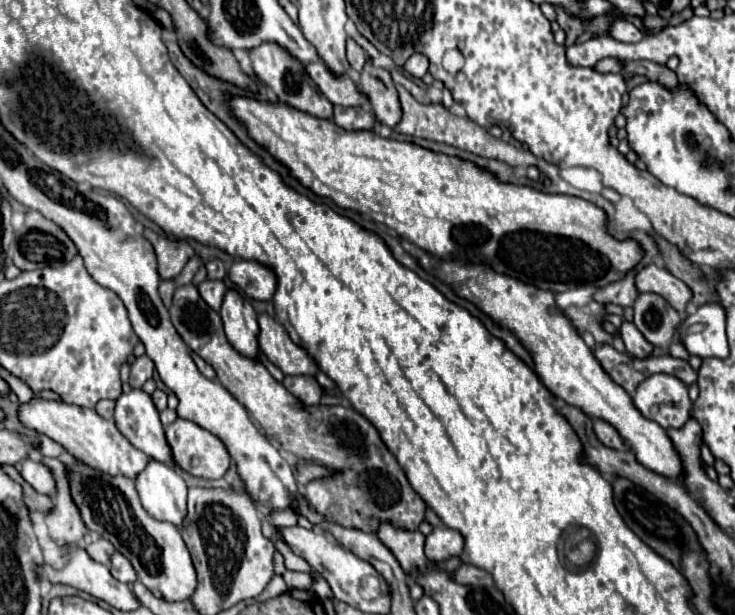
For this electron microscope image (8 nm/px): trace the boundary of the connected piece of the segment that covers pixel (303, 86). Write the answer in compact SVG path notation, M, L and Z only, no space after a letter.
M260 43L258 47L254 49L248 49L248 55L252 59L252 69L256 73L256 77L272 87L272 91L278 95L280 103L284 105L290 105L298 111L304 111L304 113L310 113L314 117L320 117L320 119L332 119L332 113L334 113L334 105L320 93L320 89L314 85L314 81L308 77L306 73L306 67L294 59L284 47L280 47L278 43Z

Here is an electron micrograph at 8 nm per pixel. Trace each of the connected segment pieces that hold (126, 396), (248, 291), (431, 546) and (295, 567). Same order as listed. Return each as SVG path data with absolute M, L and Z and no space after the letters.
M142 389L122 393L116 401L116 427L118 431L150 459L174 465L170 445L164 435L158 411L152 397Z
M234 261L228 269L228 277L250 299L268 301L276 291L276 275L272 275L272 269L256 261Z
M436 527L428 537L426 537L426 557L430 561L444 561L448 557L458 557L462 553L464 539L458 531L448 529L448 527Z
M276 539L276 547L280 549L280 553L282 553L284 559L286 559L286 569L292 569L292 571L306 571L306 573L312 571L310 565L308 565L308 561L302 559L302 557L298 557L298 555L294 555L282 539Z

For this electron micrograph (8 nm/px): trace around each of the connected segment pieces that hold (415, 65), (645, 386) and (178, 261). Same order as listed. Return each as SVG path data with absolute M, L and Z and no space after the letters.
M414 53L406 63L404 63L404 71L410 73L412 77L422 77L428 71L428 59L420 53Z
M650 375L642 381L634 395L634 407L662 429L682 427L690 419L692 401L688 387L672 375Z
M146 229L144 237L152 243L158 255L158 273L162 279L174 279L194 255L194 249L186 241L168 239L166 235L158 235L152 229Z

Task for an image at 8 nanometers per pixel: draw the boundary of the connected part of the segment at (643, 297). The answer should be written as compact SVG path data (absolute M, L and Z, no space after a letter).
M640 293L634 301L634 325L652 345L662 345L672 339L672 323L676 319L680 319L678 311L656 293Z

